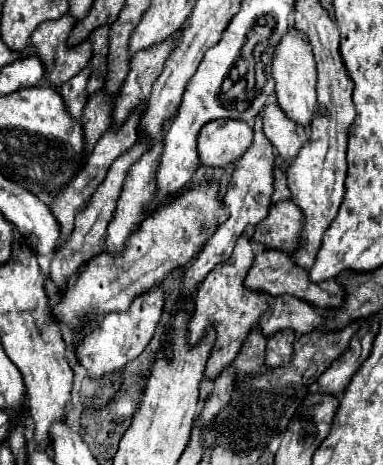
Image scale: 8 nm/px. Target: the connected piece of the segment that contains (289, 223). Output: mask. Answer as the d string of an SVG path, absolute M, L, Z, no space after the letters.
M278 201L270 207L268 217L262 219L252 235L252 241L278 251L296 251L304 231L304 213L292 201Z

